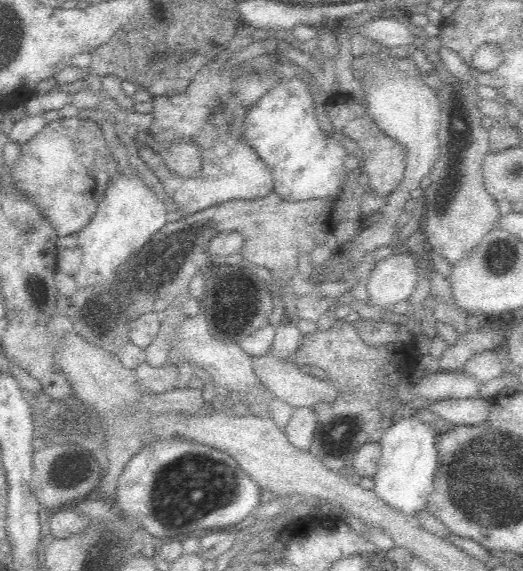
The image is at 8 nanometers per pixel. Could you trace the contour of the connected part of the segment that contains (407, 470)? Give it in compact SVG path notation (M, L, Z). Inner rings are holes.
M417 416L398 419L383 431L380 459L373 475L373 491L383 502L407 516L418 517L426 508L434 489L435 472L438 468L439 434L433 426L420 421Z

